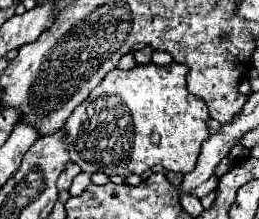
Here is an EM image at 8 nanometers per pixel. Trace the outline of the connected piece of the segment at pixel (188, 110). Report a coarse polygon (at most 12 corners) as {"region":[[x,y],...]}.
{"region":[[184,64],[114,68],[66,120],[84,172],[188,174],[208,108]]}

